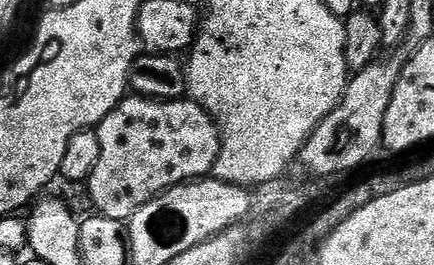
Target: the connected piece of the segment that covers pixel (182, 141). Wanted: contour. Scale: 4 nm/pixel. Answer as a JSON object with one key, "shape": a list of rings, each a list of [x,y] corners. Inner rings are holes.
{"shape":[[[136,94],[126,95],[102,118],[95,131],[99,138],[99,163],[95,165],[95,174],[91,174],[87,187],[94,209],[102,216],[122,222],[132,220],[139,209],[162,192],[168,192],[178,184],[208,177],[221,153],[220,128],[209,111],[192,98],[149,100]]]}

